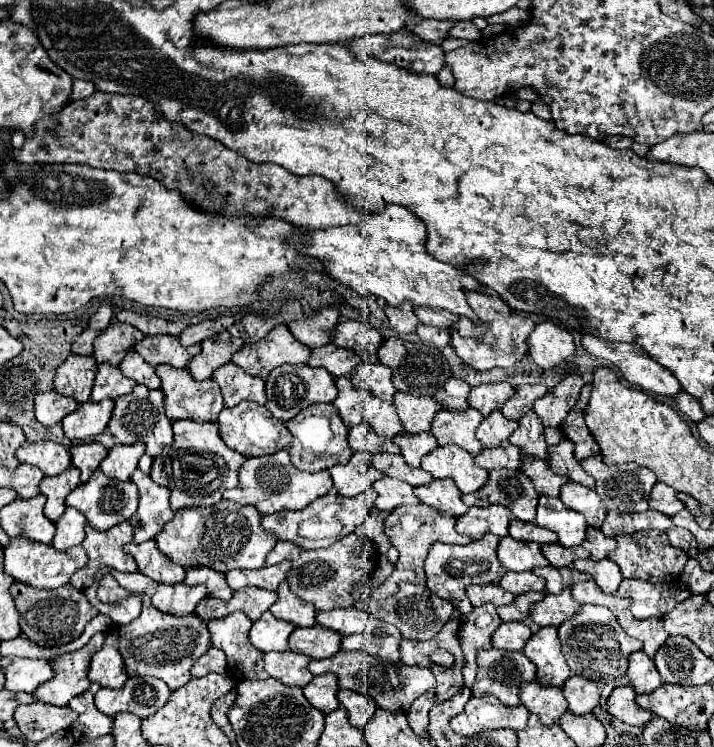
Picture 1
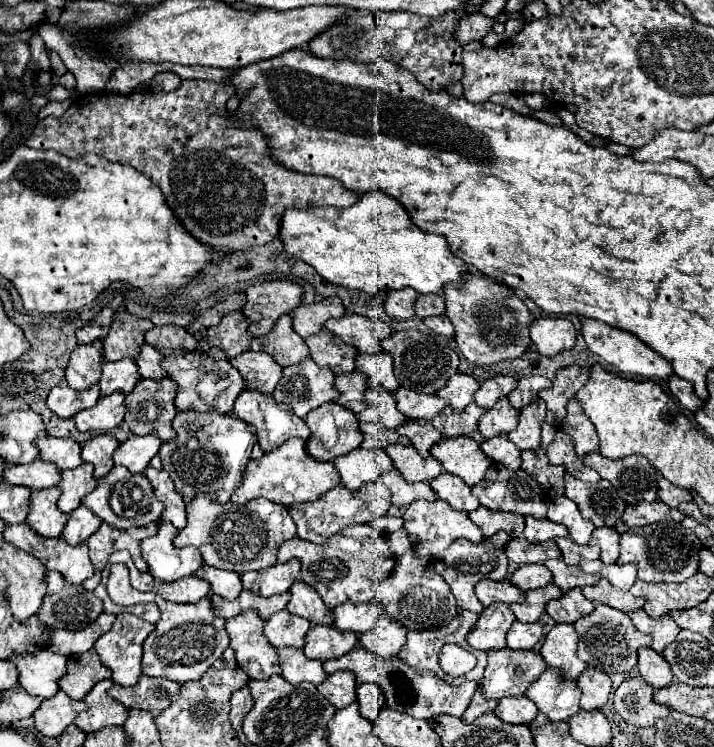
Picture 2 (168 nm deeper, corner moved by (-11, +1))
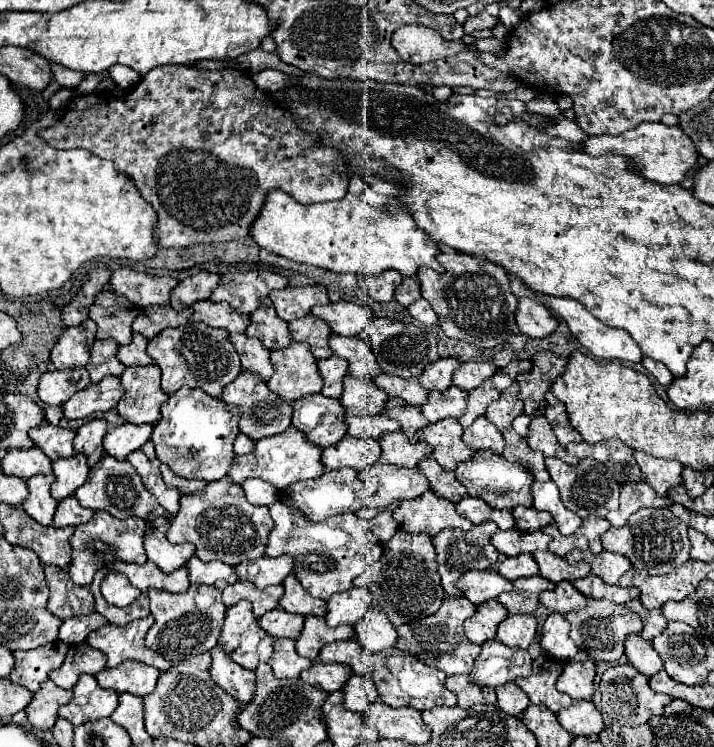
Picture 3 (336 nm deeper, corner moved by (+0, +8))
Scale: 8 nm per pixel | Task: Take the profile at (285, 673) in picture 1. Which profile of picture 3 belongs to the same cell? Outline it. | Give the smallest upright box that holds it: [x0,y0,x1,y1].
[271,639,311,679]

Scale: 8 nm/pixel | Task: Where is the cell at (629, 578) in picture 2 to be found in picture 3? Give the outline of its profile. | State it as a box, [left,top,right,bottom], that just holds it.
[565,549,631,585]

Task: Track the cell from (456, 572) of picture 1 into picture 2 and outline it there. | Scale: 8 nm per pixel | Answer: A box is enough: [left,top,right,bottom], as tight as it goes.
[434,540,508,614]

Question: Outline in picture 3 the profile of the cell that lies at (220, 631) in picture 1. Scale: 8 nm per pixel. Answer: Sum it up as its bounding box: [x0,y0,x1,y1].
[219,601,273,671]

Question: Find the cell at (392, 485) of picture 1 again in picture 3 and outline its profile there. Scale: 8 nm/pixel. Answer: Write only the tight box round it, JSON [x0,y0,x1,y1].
[359,463,429,511]

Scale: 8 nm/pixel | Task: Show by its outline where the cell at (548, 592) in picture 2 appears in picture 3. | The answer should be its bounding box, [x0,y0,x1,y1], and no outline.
[497,575,555,613]

